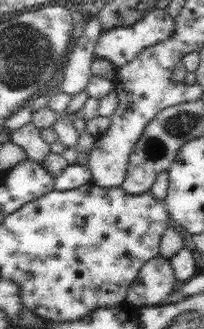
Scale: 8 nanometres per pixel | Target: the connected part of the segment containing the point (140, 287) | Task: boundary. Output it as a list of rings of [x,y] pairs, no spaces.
[[[158,255],[140,269],[139,276],[128,289],[126,302],[138,308],[166,303],[165,300],[173,292],[176,281],[177,277],[172,270],[169,259],[162,258]]]

